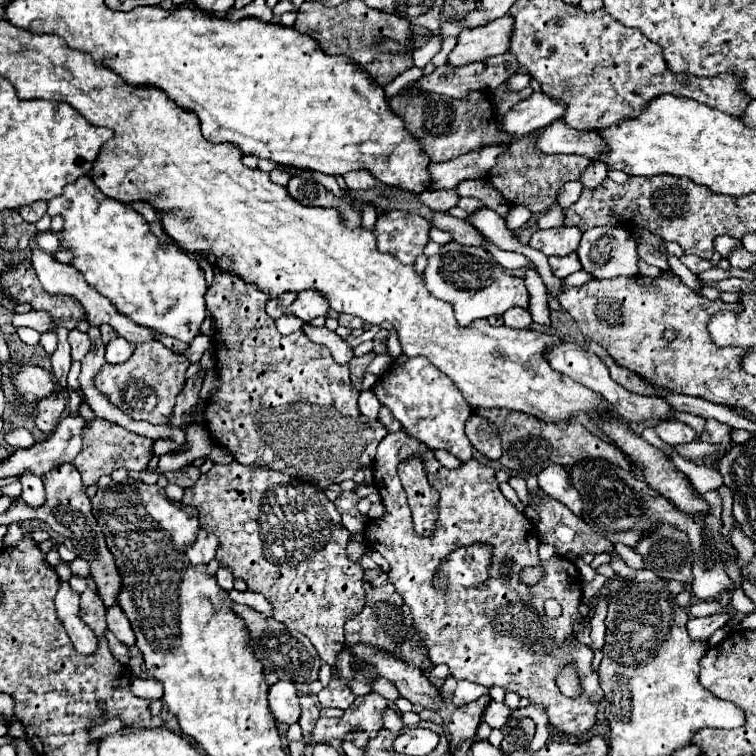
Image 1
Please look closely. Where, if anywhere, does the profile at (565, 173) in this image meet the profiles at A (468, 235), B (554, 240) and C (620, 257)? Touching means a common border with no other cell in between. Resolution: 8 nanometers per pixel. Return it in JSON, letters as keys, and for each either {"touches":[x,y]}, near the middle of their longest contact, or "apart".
{"A":"apart","B":"apart","C":"apart"}

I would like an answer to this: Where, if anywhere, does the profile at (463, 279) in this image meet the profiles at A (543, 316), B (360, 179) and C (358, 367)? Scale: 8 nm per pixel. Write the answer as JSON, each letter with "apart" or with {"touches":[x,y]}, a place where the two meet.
{"A":{"touches":[528,293]},"B":"apart","C":"apart"}

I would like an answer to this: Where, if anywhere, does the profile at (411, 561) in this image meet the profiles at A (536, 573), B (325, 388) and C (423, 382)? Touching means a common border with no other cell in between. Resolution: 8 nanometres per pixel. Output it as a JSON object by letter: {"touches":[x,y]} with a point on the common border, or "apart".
{"A":{"touches":[528,565]},"B":{"touches":[376,448]},"C":{"touches":[416,439]}}

